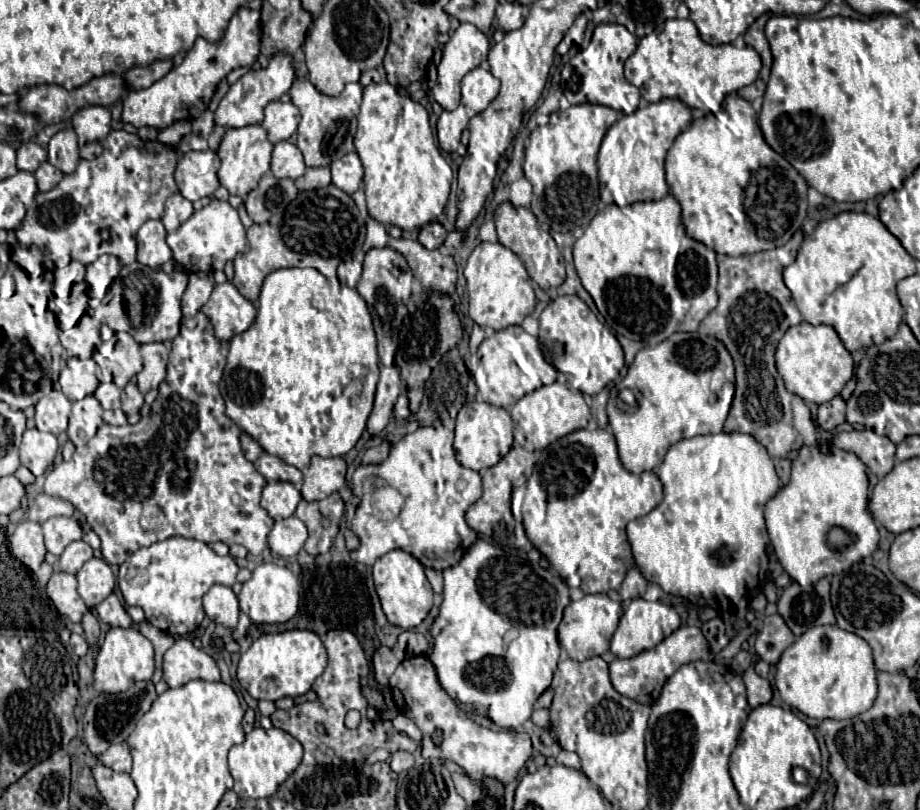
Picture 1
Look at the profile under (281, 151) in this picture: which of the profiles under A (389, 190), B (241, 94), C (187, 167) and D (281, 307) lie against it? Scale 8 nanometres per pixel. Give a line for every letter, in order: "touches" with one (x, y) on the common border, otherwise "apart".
A: apart
B: apart
C: apart
D: apart

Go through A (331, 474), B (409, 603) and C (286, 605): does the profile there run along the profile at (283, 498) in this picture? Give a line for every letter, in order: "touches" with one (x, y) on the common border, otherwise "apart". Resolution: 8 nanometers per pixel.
A: touches (300, 492)
B: apart
C: apart

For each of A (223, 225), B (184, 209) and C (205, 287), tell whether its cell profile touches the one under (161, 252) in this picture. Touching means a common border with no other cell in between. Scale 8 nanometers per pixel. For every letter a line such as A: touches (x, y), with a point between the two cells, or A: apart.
A: touches (168, 245)
B: touches (163, 225)
C: apart

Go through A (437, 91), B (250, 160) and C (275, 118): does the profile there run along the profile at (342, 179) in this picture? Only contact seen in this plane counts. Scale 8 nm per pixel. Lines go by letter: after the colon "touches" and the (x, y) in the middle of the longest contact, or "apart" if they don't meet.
A: apart
B: apart
C: apart

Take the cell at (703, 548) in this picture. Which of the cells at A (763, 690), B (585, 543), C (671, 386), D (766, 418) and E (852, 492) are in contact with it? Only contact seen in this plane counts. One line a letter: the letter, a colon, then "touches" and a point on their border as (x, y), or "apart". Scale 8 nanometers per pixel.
A: apart
B: touches (641, 517)
C: touches (686, 438)
D: touches (754, 439)
E: touches (764, 516)

